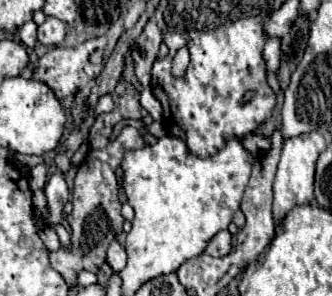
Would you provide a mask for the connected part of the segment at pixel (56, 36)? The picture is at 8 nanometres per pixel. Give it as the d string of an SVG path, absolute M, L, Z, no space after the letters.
M46 17L42 25L38 25L38 41L46 47L60 45L66 37L66 23L56 17Z

